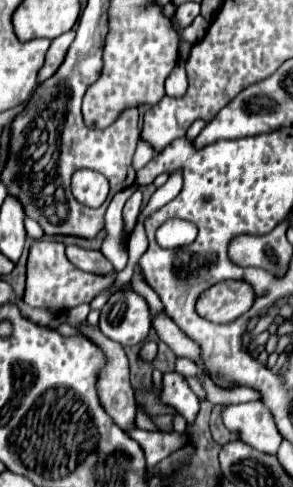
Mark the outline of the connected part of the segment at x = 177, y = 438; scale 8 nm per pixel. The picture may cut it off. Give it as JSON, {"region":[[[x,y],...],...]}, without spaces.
{"region":[[[134,428],[134,430],[126,430],[126,434],[142,446],[146,456],[146,468],[156,466],[162,458],[168,457],[187,443],[186,434],[178,432],[162,432],[162,430],[150,432],[150,430]]]}

